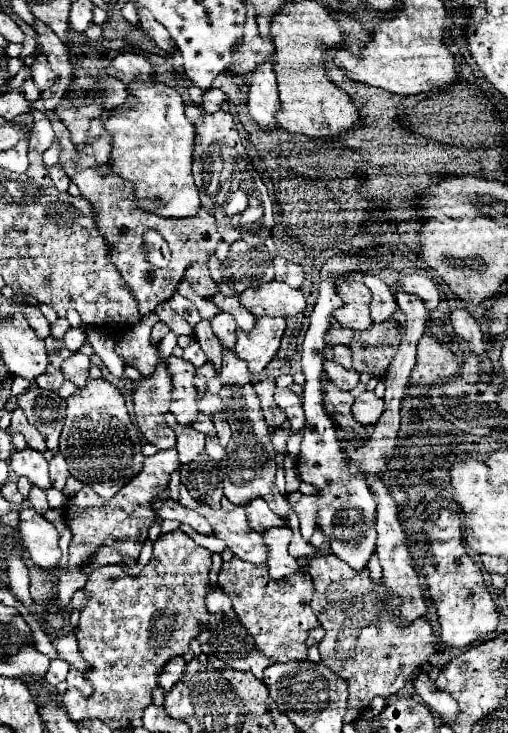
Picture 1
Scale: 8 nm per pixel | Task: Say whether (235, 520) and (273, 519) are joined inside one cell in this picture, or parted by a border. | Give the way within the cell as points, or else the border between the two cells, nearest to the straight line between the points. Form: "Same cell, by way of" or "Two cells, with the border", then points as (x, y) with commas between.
Two cells, with the border (244, 508), (244, 511), (247, 515), (247, 522), (249, 523), (249, 528), (252, 528), (253, 530), (255, 530), (255, 532), (262, 533)

